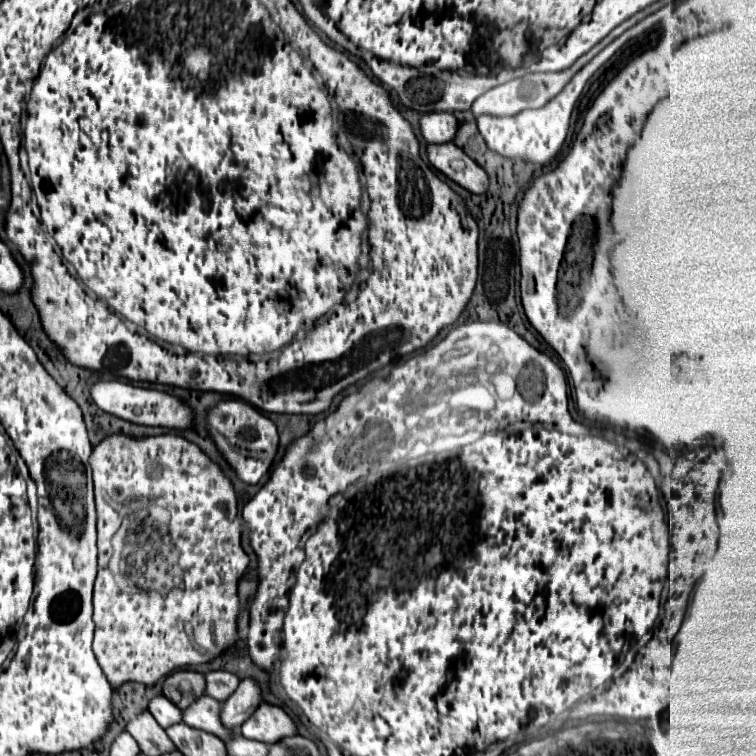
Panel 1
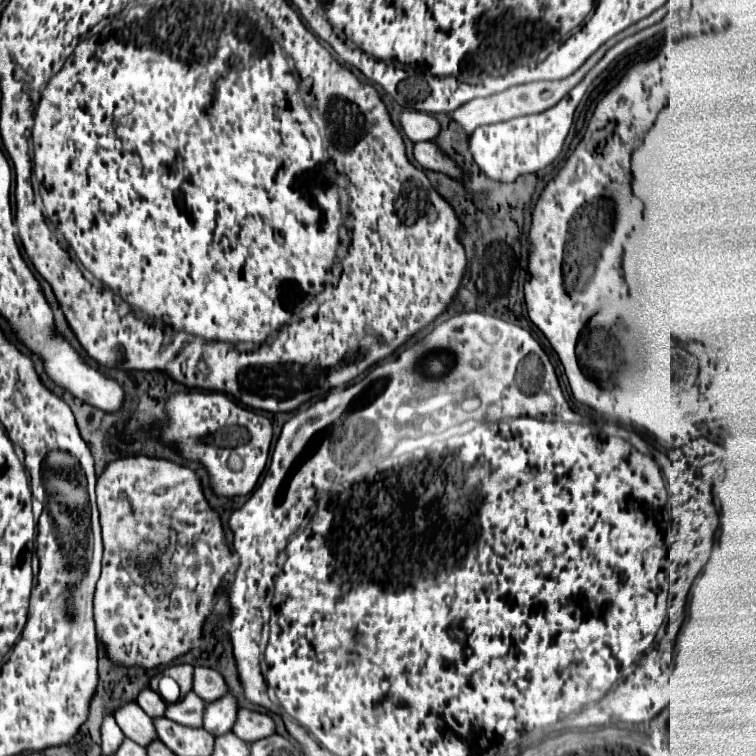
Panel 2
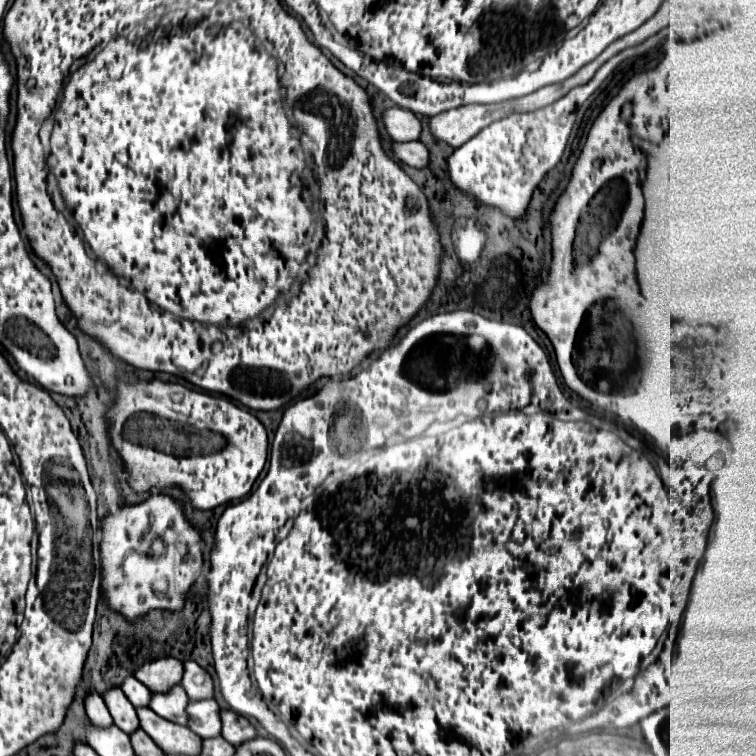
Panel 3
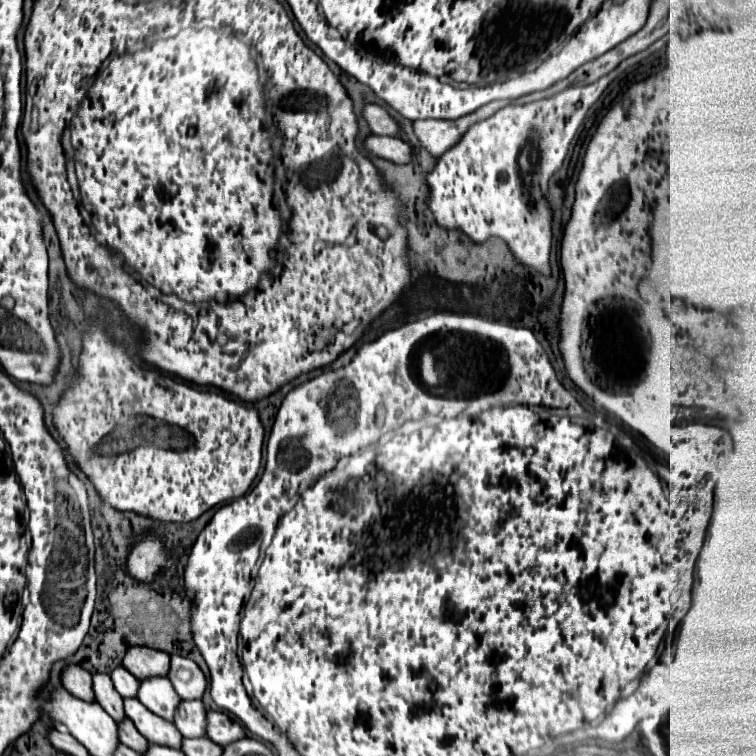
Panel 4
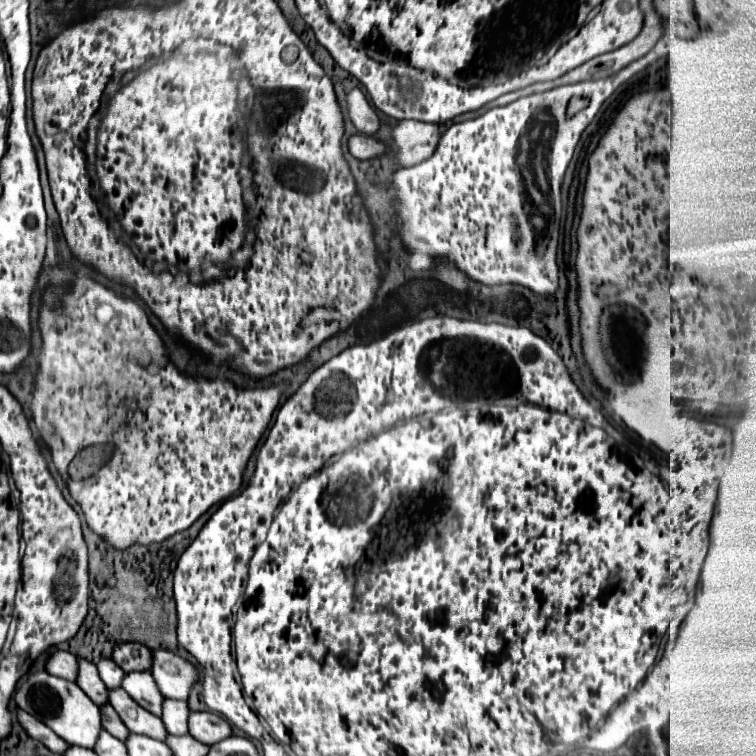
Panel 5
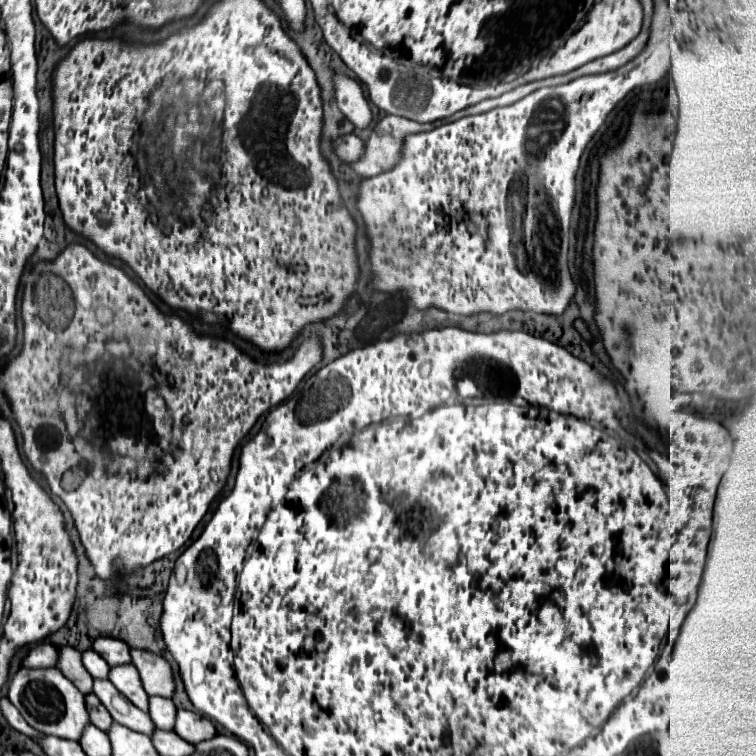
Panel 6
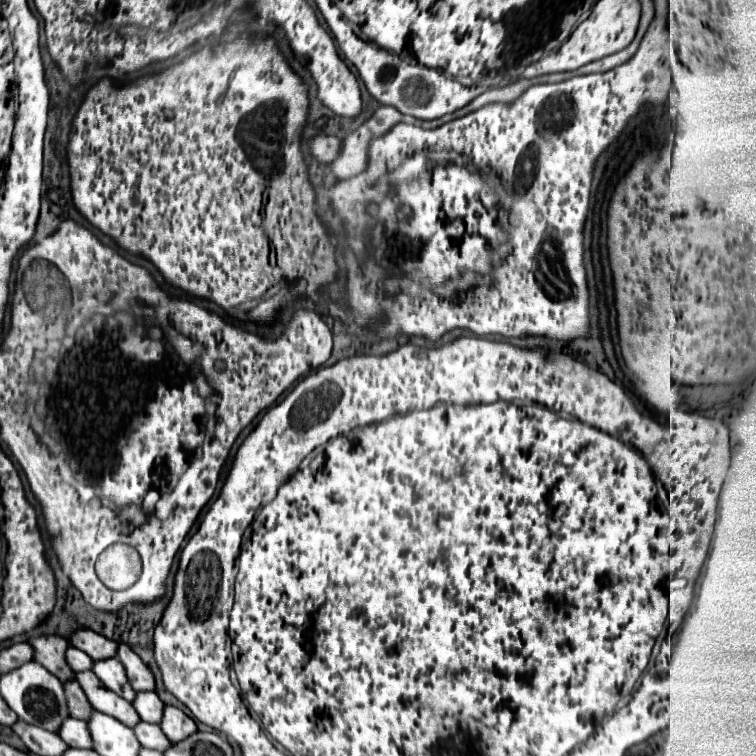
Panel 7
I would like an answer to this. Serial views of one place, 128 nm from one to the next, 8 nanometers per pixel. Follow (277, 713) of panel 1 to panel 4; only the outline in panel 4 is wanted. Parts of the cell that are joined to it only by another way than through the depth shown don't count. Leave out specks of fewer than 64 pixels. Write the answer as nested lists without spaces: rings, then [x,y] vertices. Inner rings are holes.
[[[208,712],[206,714],[206,736],[216,744],[226,746],[234,740],[244,738],[244,730],[226,712]]]

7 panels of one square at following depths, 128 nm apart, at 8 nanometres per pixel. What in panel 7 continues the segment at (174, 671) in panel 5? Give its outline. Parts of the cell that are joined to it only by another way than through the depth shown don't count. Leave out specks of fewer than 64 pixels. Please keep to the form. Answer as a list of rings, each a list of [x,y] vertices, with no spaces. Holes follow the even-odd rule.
[[[124,642],[118,644],[116,658],[124,664],[128,682],[130,682],[130,686],[136,692],[140,692],[140,690],[154,690],[154,676],[152,676],[152,672],[148,670],[148,666]]]

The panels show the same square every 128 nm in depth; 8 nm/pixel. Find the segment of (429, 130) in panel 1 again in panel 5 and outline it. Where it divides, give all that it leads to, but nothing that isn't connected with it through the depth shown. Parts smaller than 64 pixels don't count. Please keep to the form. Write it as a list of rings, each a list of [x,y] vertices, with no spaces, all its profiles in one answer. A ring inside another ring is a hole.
[[[352,88],[346,96],[346,102],[348,102],[350,120],[356,126],[356,130],[360,130],[362,134],[374,134],[380,128],[378,114],[374,112],[366,96],[360,92],[360,88]]]

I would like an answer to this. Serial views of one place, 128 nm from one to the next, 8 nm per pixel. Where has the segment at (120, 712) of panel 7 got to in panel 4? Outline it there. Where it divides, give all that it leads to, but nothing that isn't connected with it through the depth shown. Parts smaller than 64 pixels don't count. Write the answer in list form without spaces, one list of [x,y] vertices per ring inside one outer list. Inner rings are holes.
[[[124,698],[124,712],[126,716],[134,722],[136,730],[154,744],[170,746],[170,748],[180,748],[182,734],[176,730],[176,726],[144,708],[140,700],[136,698]]]

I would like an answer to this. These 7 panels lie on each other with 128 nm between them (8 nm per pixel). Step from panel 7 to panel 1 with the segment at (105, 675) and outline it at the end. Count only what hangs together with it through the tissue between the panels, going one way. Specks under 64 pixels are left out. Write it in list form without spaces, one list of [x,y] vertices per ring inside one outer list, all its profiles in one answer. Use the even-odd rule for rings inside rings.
[[[204,694],[192,706],[188,706],[188,708],[182,710],[182,722],[188,724],[188,726],[192,726],[192,728],[198,728],[198,730],[212,732],[212,734],[216,734],[222,740],[228,740],[234,732],[226,730],[220,724],[218,712],[220,712],[220,702]]]

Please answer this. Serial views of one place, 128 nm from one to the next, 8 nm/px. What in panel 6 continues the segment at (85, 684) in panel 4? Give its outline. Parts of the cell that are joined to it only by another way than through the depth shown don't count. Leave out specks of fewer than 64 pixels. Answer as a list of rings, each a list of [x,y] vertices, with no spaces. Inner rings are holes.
[[[40,642],[30,648],[26,658],[22,660],[22,666],[24,668],[52,668],[56,666],[56,660],[58,660],[56,646],[48,642]]]

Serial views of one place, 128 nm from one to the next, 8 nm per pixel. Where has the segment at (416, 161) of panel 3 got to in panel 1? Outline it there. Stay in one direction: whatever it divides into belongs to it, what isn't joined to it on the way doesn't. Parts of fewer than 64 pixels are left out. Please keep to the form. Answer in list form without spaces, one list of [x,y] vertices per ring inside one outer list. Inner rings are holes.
[[[428,144],[426,156],[430,164],[448,176],[452,182],[460,184],[468,192],[482,194],[488,188],[488,174],[454,144]]]

